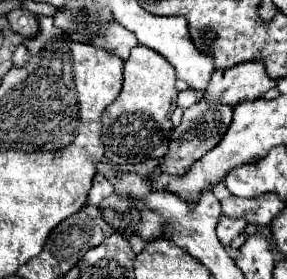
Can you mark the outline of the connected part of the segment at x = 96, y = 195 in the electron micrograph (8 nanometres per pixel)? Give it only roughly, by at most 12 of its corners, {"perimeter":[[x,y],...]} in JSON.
{"perimeter":[[97,173],[89,191],[89,203],[99,207],[111,195],[111,183]]}

